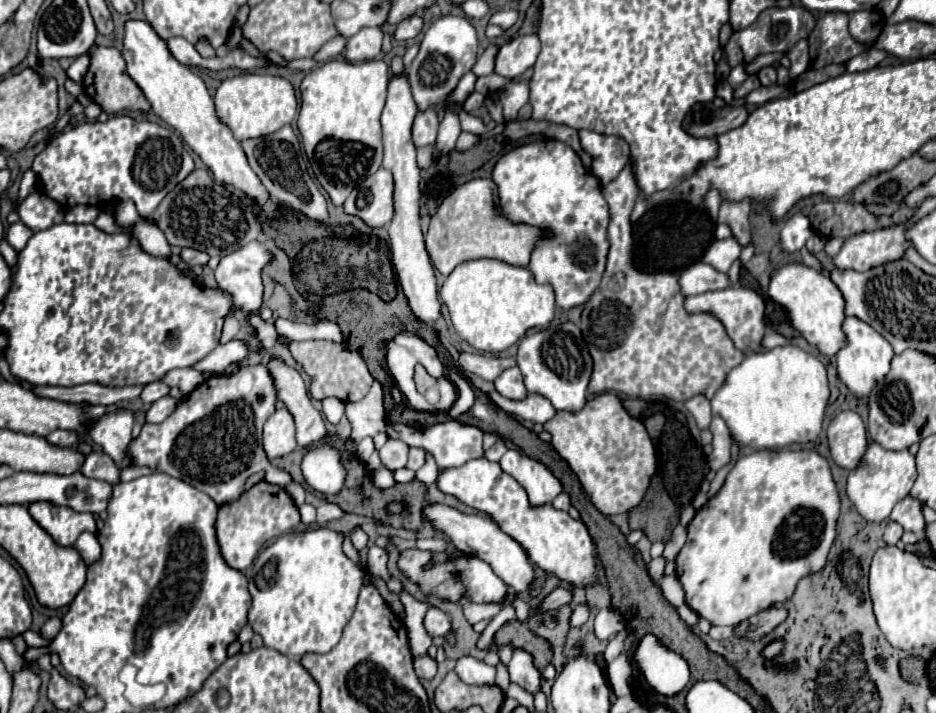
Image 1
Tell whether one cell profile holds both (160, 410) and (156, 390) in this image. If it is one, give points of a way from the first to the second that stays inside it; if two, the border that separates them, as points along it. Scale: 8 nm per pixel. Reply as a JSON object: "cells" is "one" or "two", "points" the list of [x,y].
{"cells":"two","points":[[145,407],[151,406],[151,403],[161,400],[161,397],[166,397],[169,394]]}

